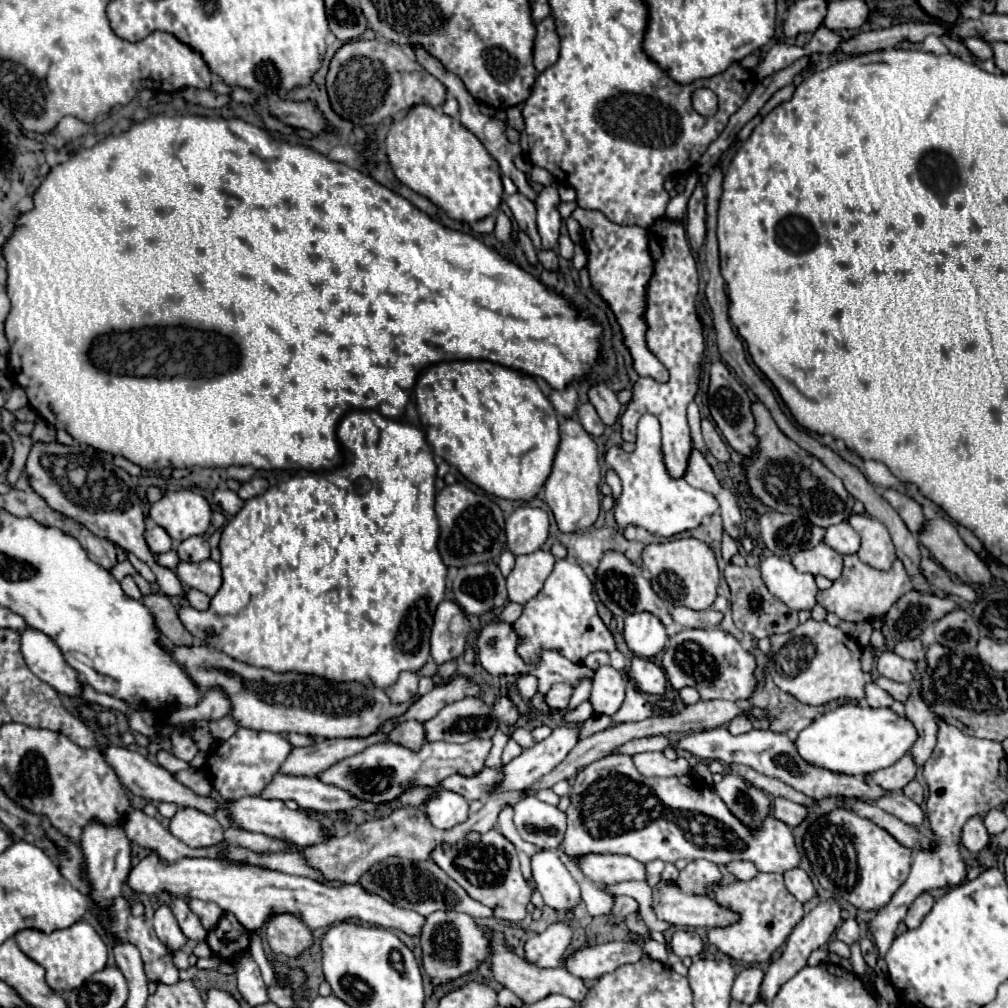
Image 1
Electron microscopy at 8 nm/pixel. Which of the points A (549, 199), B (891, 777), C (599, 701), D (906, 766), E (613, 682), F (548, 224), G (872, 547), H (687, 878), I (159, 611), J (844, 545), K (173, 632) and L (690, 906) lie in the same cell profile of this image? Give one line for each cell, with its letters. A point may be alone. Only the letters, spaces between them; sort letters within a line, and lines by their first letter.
A F
B D
C E
G
H
I K
J
L

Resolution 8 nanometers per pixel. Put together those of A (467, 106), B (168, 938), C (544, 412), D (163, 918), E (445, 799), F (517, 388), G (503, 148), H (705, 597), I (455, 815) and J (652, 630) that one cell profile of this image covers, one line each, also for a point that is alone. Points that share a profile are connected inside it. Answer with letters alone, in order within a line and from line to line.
A G
B D
C F
E I
H
J

